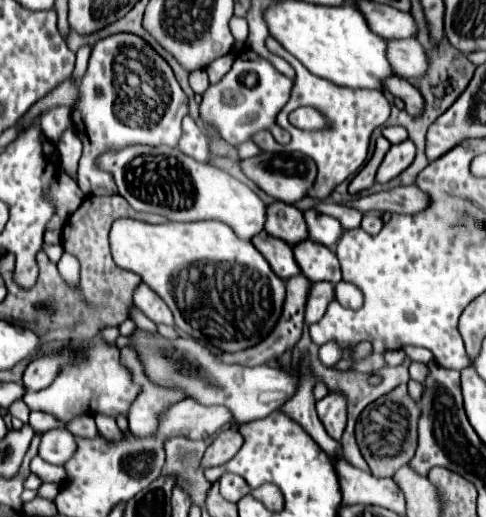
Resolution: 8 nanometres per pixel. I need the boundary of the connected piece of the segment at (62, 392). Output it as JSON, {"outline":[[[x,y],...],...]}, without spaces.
{"outline":[[[94,339],[94,341],[86,341],[80,343],[82,349],[90,355],[86,361],[82,361],[80,365],[70,365],[66,367],[54,381],[52,385],[48,385],[46,389],[38,392],[28,392],[22,398],[31,410],[44,411],[54,415],[58,421],[62,421],[64,425],[80,415],[80,413],[104,413],[104,415],[112,415],[116,417],[118,413],[128,411],[132,399],[136,397],[138,389],[130,375],[128,369],[120,365],[118,361],[118,347],[116,345],[108,345],[102,339]]]}

